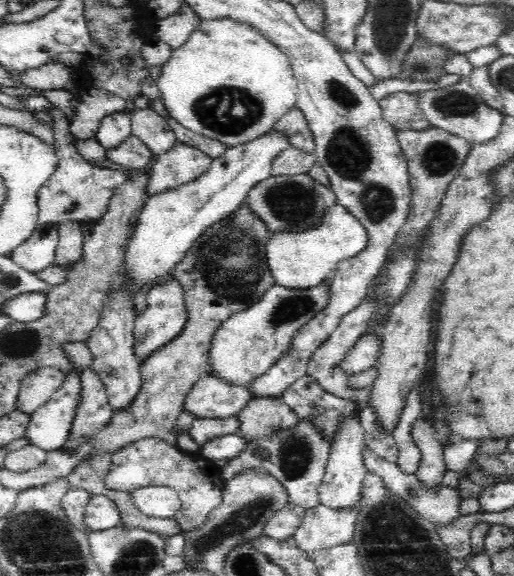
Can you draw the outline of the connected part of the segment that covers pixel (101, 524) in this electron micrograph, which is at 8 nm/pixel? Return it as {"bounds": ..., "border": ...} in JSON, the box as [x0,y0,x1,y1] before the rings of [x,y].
{"bounds":[82,494,120,532],"border":[[[105,494],[93,495],[87,503],[82,520],[87,531],[97,532],[118,526],[120,521],[116,504]]]}

